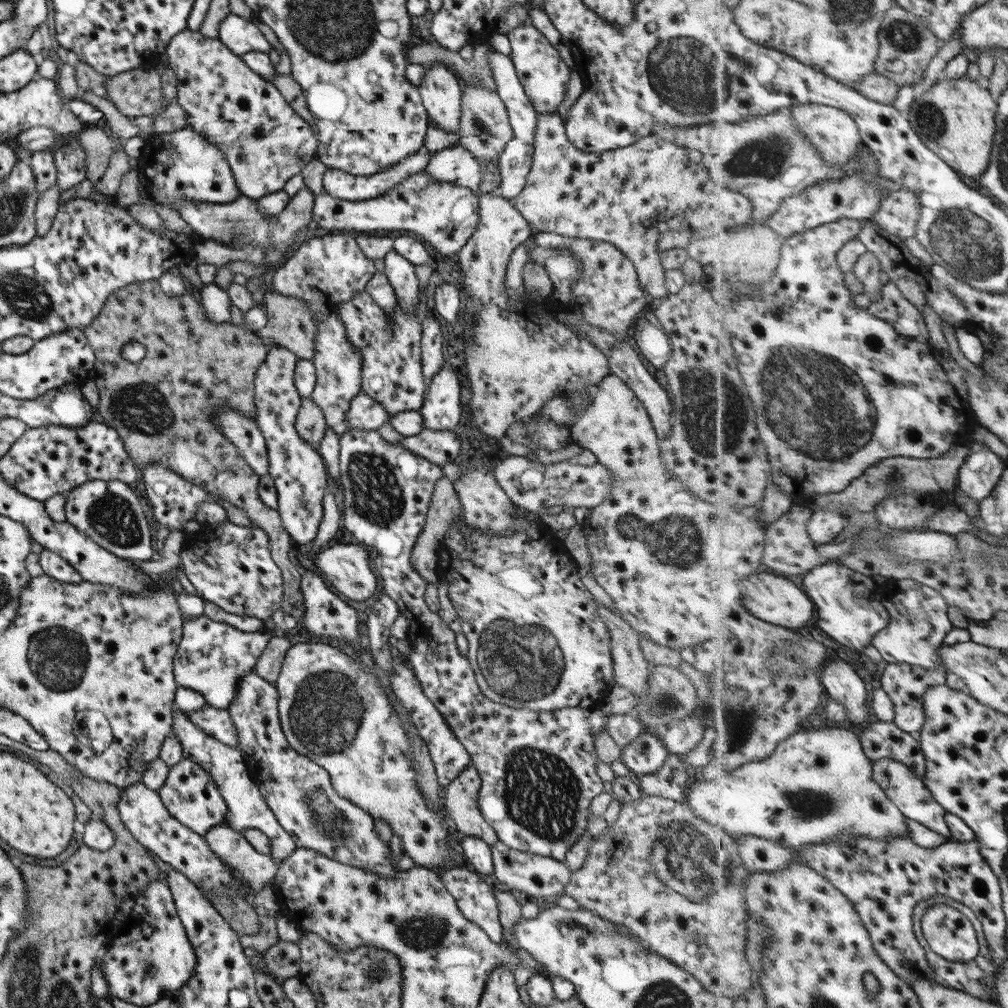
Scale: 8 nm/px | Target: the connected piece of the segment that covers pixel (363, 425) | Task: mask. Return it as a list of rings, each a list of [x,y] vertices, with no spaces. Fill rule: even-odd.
[[[362,392],[350,402],[350,410],[346,412],[346,430],[377,430],[382,424],[390,423],[391,415],[378,399]]]

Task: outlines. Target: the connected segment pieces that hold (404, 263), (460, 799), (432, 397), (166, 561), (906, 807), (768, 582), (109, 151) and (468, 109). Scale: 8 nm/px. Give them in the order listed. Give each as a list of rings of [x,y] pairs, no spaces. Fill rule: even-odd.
[[[394,250],[384,256],[384,263],[384,274],[394,287],[397,304],[400,304],[402,311],[416,315],[416,305],[418,305],[418,297],[420,297],[422,287],[414,272],[415,264]]]
[[[468,765],[442,793],[443,805],[461,836],[481,838],[492,848],[498,838],[490,823],[480,814],[480,787],[481,778],[476,767]]]
[[[445,363],[442,370],[430,380],[425,394],[423,405],[420,413],[424,419],[424,426],[430,430],[437,431],[452,431],[455,426],[458,426],[460,416],[462,416],[462,402],[460,401],[460,382],[456,378],[450,364]]]
[[[174,530],[174,532],[170,532],[164,542],[164,548],[157,550],[156,558],[148,562],[138,561],[136,566],[139,566],[140,570],[150,575],[162,574],[162,572],[178,567],[182,562],[180,554],[186,538],[187,535],[184,531]]]
[[[892,758],[875,762],[875,779],[886,789],[889,797],[904,811],[909,818],[917,820],[932,830],[942,833],[948,840],[953,840],[952,828],[947,821],[948,810],[940,804],[931,787],[924,778],[916,773],[915,768]]]
[[[764,569],[762,572],[754,573],[748,577],[746,584],[748,584],[748,596],[754,596],[754,598],[752,600],[741,598],[742,604],[750,610],[753,616],[770,622],[772,625],[796,630],[806,627],[806,624],[816,614],[815,602],[810,598],[807,591],[784,575],[778,575],[776,572]]]
[[[84,126],[77,134],[86,152],[86,179],[95,183],[106,172],[110,158],[115,151],[123,150],[123,144],[114,139],[106,129],[98,126]]]
[[[461,84],[462,88],[462,114],[460,114],[459,145],[470,151],[481,161],[495,160],[505,150],[506,144],[514,139],[510,119],[499,94],[484,86],[468,86]]]

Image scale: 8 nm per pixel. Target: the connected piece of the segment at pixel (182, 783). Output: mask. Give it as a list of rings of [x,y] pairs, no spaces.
[[[188,758],[178,762],[170,769],[164,784],[157,790],[166,810],[170,814],[188,826],[192,832],[204,836],[213,826],[226,823],[228,805],[224,797],[220,795],[220,789],[216,787],[216,781],[202,765],[189,760]]]

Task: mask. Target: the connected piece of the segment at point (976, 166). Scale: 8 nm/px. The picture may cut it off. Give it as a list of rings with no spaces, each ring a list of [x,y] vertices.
[[[968,77],[959,80],[944,78],[938,80],[932,88],[919,93],[914,106],[912,107],[911,122],[915,130],[922,136],[923,142],[936,151],[940,158],[950,162],[956,170],[962,174],[968,174],[967,178],[981,178],[990,168],[993,152],[995,150],[996,136],[999,134],[999,101],[992,94],[988,85],[980,79],[972,81]]]

